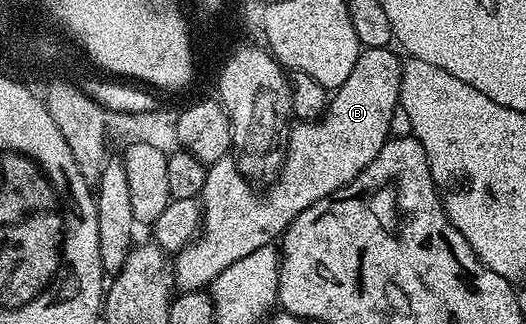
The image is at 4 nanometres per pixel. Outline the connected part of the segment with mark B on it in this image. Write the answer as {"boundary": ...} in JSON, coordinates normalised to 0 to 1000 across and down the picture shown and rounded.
{"boundary":[[[747,148],[688,151],[677,182],[677,207],[669,207],[669,231],[654,244],[646,272],[633,278],[620,327],[620,346],[603,373],[567,373],[548,398],[548,448],[544,500],[534,500],[525,543],[511,562],[508,596],[489,596],[471,556],[470,537],[456,519],[443,481],[432,478],[403,500],[392,528],[388,590],[382,602],[388,648],[388,691],[375,731],[350,759],[327,793],[327,852],[331,877],[344,901],[375,904],[405,883],[411,849],[449,812],[449,799],[464,799],[464,787],[479,787],[479,775],[494,775],[494,762],[521,756],[544,716],[544,704],[593,627],[644,596],[656,571],[665,571],[715,478],[722,478],[722,454],[741,432],[745,355],[760,330],[764,309],[764,191],[762,173],[747,164]]]}

